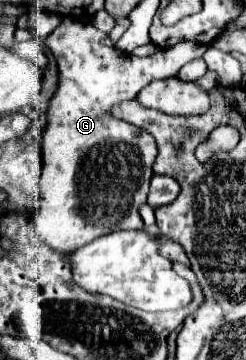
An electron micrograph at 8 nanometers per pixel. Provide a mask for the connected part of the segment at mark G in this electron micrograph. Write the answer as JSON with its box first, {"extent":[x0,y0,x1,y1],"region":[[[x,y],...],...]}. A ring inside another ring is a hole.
{"extent":[34,18,206,252],"region":[[[62,18],[60,26],[46,38],[46,46],[58,60],[60,68],[60,86],[54,94],[48,108],[48,126],[44,130],[44,170],[42,170],[42,208],[34,216],[34,228],[46,246],[56,252],[74,252],[80,246],[96,240],[98,236],[116,232],[116,230],[140,230],[144,222],[140,218],[140,206],[146,202],[148,186],[152,178],[152,164],[156,158],[156,142],[138,126],[130,122],[110,118],[106,110],[118,104],[120,100],[132,100],[136,94],[148,86],[154,78],[176,76],[178,70],[194,58],[200,58],[206,52],[206,46],[196,42],[180,42],[172,48],[162,48],[152,56],[138,58],[126,54],[114,46],[104,46],[106,34],[82,18]]]}

